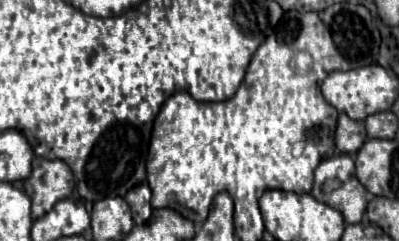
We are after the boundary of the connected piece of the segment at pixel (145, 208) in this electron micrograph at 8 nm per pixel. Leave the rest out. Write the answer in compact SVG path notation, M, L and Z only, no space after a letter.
M148 184L136 186L126 194L126 202L132 210L134 224L144 224L149 220L152 214L151 197L152 192Z

